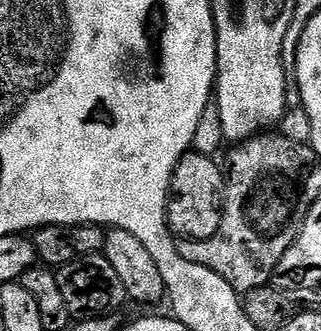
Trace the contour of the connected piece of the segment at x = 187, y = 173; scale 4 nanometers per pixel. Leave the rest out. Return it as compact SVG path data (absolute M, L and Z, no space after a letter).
M188 151L181 158L171 177L171 191L167 203L167 223L172 234L188 241L204 241L219 229L218 220L223 208L225 173L215 157Z

